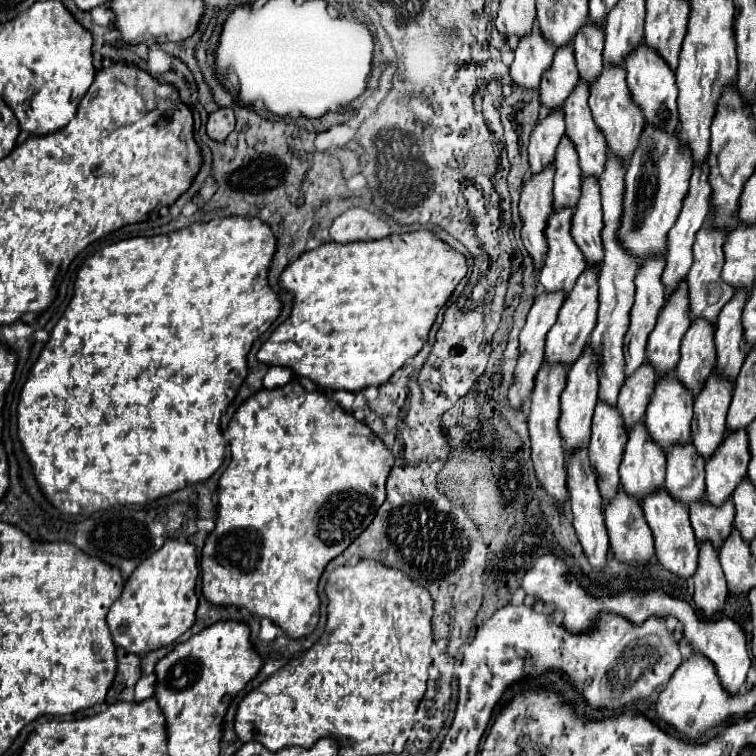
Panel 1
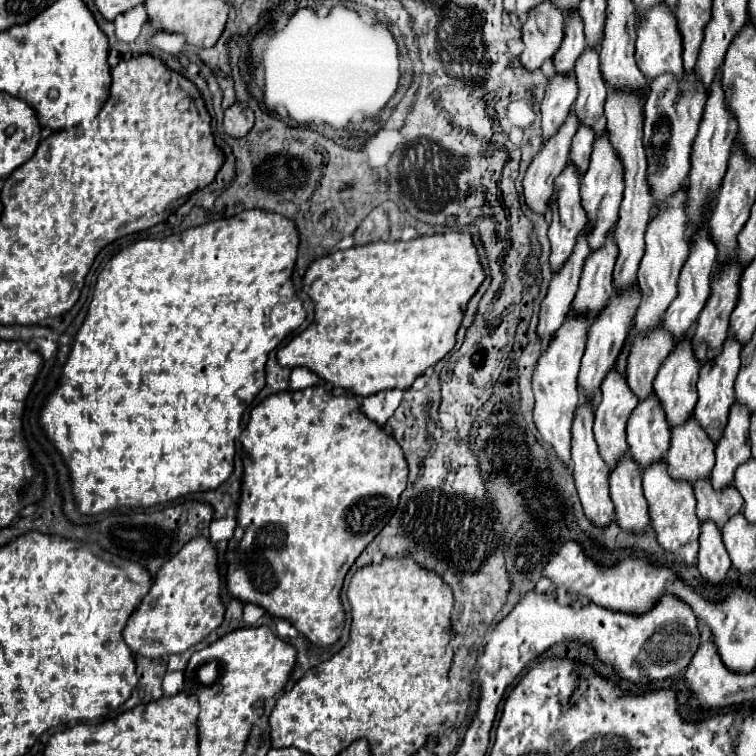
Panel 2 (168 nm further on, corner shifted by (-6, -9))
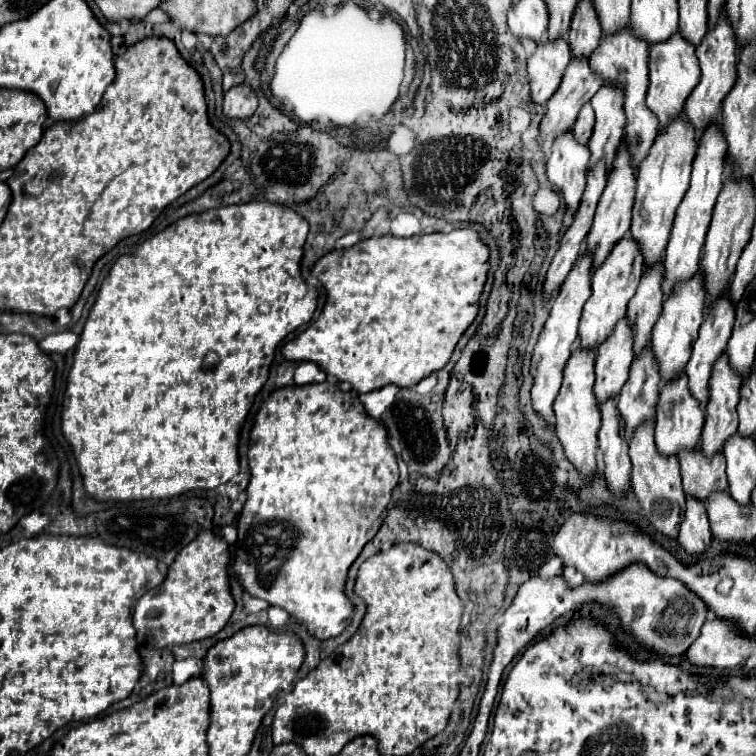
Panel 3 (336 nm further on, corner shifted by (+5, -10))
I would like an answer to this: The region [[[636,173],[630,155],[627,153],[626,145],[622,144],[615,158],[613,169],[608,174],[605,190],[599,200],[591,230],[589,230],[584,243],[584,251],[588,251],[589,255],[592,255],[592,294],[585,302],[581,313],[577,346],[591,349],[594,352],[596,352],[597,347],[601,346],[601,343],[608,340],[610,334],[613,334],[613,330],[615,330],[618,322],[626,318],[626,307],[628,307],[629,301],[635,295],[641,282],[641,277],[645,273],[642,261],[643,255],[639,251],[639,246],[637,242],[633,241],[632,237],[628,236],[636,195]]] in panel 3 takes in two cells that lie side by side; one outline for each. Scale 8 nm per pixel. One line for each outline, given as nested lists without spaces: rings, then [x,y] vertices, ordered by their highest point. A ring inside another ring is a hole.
[[[622,144],[615,158],[613,169],[608,174],[605,190],[599,200],[591,230],[589,230],[584,243],[584,251],[588,251],[589,255],[592,255],[591,273],[595,272],[600,263],[603,263],[609,257],[615,244],[621,241],[621,238],[629,235],[632,208],[636,195],[636,173],[630,155],[627,153],[626,145]]]
[[[627,235],[615,244],[609,257],[600,263],[599,268],[592,273],[592,294],[585,302],[581,313],[578,327],[578,347],[596,352],[597,347],[607,341],[610,334],[613,334],[618,322],[626,318],[626,307],[635,295],[641,277],[645,273],[642,260],[643,255],[639,251],[637,242]]]

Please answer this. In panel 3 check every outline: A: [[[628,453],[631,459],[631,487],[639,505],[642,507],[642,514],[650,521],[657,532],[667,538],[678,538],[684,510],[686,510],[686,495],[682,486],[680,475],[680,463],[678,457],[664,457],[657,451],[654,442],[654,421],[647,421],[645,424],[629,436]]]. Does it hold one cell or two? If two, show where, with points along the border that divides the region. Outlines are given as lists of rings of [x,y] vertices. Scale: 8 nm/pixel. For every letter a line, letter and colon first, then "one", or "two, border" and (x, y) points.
A: one

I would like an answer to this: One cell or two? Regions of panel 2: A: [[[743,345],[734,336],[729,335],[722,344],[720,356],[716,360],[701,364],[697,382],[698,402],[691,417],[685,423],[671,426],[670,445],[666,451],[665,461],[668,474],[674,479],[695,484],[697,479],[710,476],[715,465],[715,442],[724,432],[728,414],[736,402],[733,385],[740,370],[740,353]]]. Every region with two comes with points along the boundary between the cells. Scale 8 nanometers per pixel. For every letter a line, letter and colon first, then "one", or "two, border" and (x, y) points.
A: two, border (693, 413), (699, 425), (715, 441)

